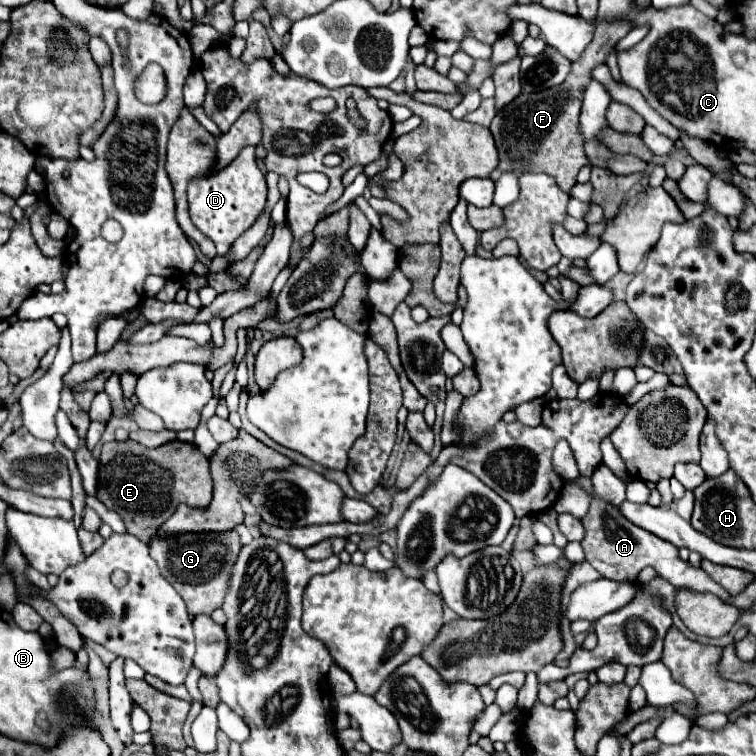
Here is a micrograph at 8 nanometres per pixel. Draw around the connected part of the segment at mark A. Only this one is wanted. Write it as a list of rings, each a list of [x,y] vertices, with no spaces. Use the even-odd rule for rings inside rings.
[[[579,475],[573,483],[577,483],[591,497],[591,507],[589,507],[587,515],[581,519],[583,527],[585,527],[585,539],[581,541],[581,545],[585,549],[587,561],[601,573],[601,577],[607,577],[613,581],[625,581],[625,579],[637,577],[647,565],[651,565],[657,569],[657,573],[663,579],[667,579],[675,587],[693,587],[693,591],[711,591],[717,597],[721,597],[723,601],[731,599],[729,593],[725,593],[723,587],[719,587],[713,579],[709,579],[709,575],[705,575],[703,569],[695,569],[687,561],[681,561],[677,547],[673,547],[669,541],[653,535],[653,533],[643,531],[641,527],[633,525],[629,519],[625,519],[621,515],[617,505],[611,505],[609,501],[597,497],[593,493],[593,485],[591,485],[589,477]]]

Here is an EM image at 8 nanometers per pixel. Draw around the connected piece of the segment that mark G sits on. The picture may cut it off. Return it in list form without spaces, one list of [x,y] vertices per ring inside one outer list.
[[[237,531],[227,533],[209,533],[209,535],[177,535],[177,539],[157,539],[149,541],[151,555],[157,561],[163,577],[177,589],[187,605],[187,613],[211,615],[221,607],[225,587],[233,569],[233,563],[239,555],[239,535]]]

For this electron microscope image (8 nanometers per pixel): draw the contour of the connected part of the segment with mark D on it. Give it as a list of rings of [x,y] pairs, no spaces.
[[[245,147],[239,157],[217,175],[191,179],[187,187],[187,201],[197,229],[215,243],[217,255],[225,255],[231,243],[243,235],[265,209],[267,183],[255,163],[255,147]]]

